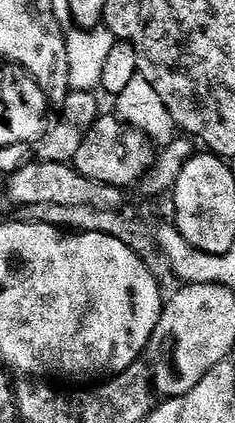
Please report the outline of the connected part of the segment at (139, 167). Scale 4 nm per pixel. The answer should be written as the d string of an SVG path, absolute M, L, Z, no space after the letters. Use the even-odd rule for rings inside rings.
M98 116L87 136L83 136L83 144L79 144L79 152L75 152L71 165L74 170L87 176L87 180L128 188L132 182L133 185L140 183L142 176L153 167L153 142L150 135L127 125L116 116Z

